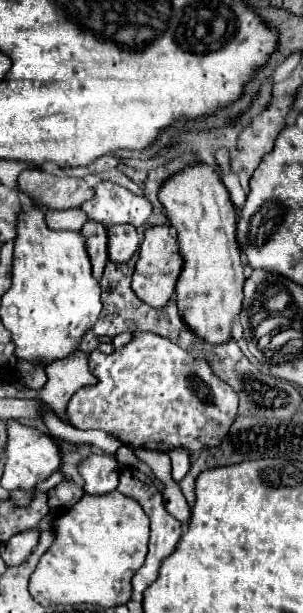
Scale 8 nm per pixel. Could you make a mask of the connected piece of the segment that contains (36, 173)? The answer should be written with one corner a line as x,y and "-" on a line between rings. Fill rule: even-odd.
24,169
18,177
20,189
44,207
72,209
94,197
94,189
78,177
58,177
42,169

